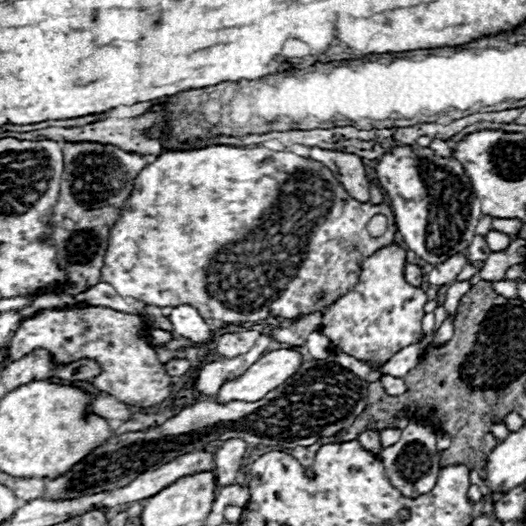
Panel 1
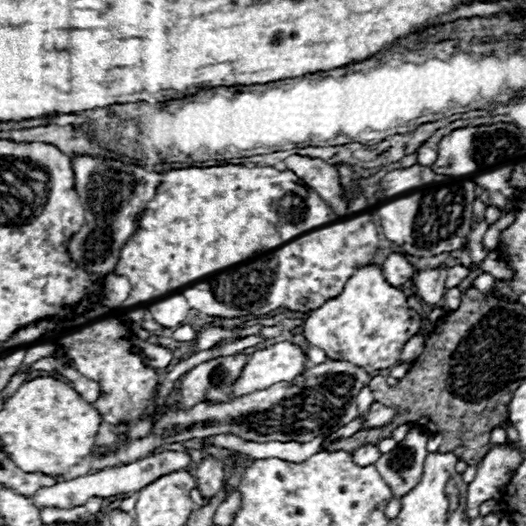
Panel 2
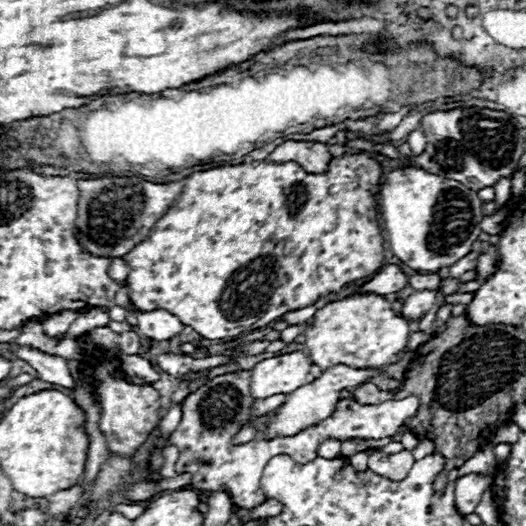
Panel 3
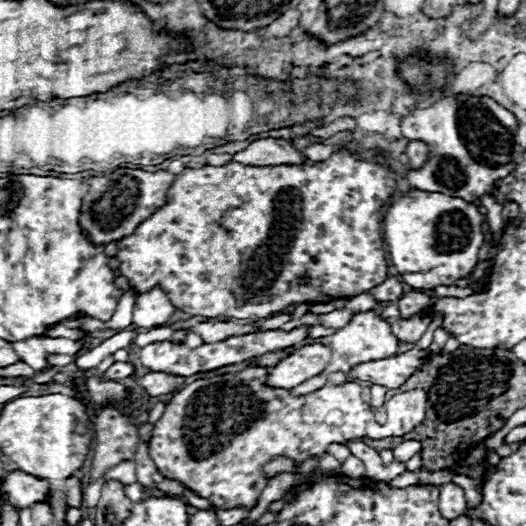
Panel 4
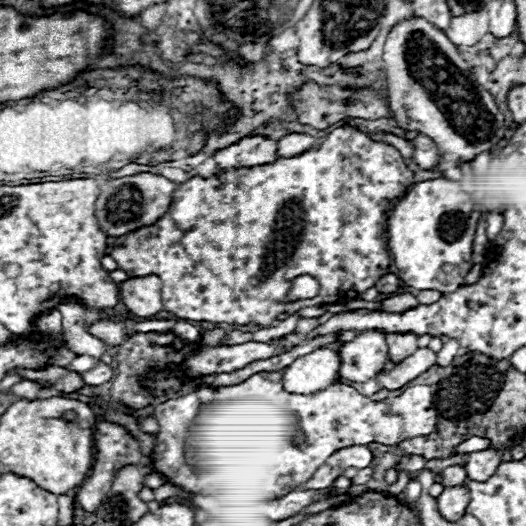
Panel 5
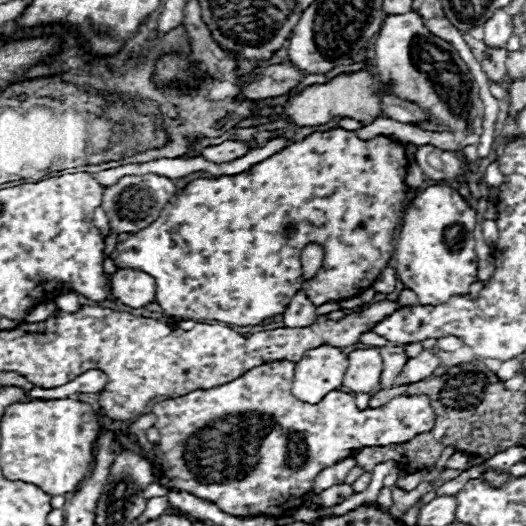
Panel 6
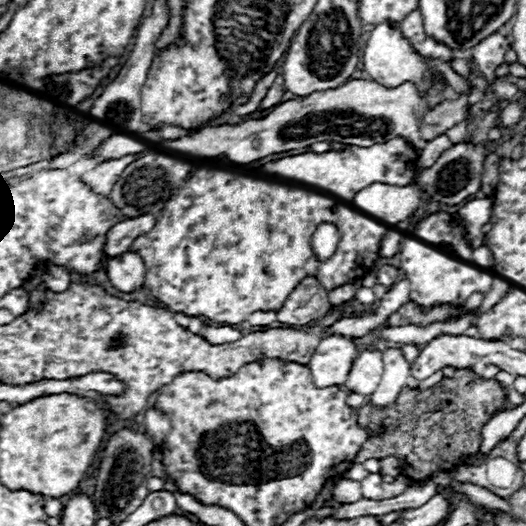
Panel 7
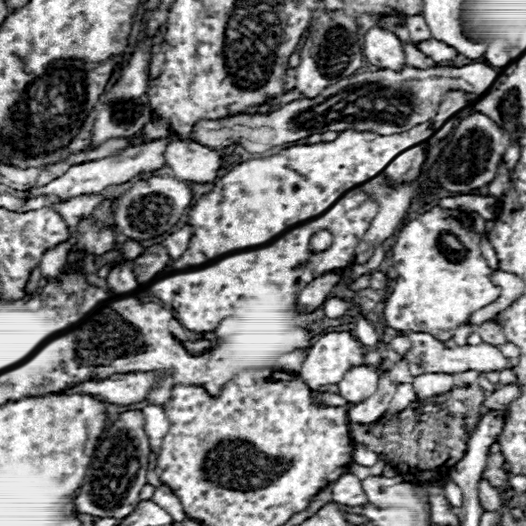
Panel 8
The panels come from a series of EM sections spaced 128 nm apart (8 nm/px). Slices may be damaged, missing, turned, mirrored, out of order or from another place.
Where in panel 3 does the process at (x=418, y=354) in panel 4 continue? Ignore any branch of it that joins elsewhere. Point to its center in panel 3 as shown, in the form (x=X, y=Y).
(x=315, y=402)

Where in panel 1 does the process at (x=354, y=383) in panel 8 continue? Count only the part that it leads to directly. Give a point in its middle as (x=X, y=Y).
(x=380, y=316)

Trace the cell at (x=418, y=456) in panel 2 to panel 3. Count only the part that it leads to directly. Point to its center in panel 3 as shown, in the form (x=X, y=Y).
(x=393, y=467)

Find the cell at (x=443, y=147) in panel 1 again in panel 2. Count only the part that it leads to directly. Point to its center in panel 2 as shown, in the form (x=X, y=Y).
(x=426, y=156)

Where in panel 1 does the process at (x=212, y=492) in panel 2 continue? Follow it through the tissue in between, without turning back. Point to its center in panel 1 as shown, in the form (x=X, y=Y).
(x=229, y=456)

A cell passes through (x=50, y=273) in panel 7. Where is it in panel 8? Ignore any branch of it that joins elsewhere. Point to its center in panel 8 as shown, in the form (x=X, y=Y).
(x=52, y=268)

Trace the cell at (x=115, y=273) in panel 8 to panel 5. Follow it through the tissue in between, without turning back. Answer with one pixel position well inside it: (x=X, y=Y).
(x=143, y=296)

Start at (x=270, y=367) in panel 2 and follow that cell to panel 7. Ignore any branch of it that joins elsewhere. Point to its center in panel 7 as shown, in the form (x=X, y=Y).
(x=334, y=357)

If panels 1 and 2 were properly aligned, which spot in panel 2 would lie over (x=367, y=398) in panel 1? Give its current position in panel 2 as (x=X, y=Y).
(x=365, y=401)

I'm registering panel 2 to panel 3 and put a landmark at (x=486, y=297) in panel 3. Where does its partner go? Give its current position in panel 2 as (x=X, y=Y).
(x=485, y=289)

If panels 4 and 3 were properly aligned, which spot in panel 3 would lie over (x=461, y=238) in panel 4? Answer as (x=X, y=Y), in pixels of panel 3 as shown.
(x=459, y=223)

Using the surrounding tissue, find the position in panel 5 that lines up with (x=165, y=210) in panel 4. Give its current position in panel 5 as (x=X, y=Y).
(x=164, y=218)

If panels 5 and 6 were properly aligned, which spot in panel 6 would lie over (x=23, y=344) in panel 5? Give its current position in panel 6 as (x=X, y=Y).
(x=23, y=344)

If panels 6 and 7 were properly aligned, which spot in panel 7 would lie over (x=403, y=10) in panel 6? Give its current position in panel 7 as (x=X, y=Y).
(x=398, y=21)

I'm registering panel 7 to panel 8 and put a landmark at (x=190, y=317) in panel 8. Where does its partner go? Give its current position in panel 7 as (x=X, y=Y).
(x=200, y=317)

